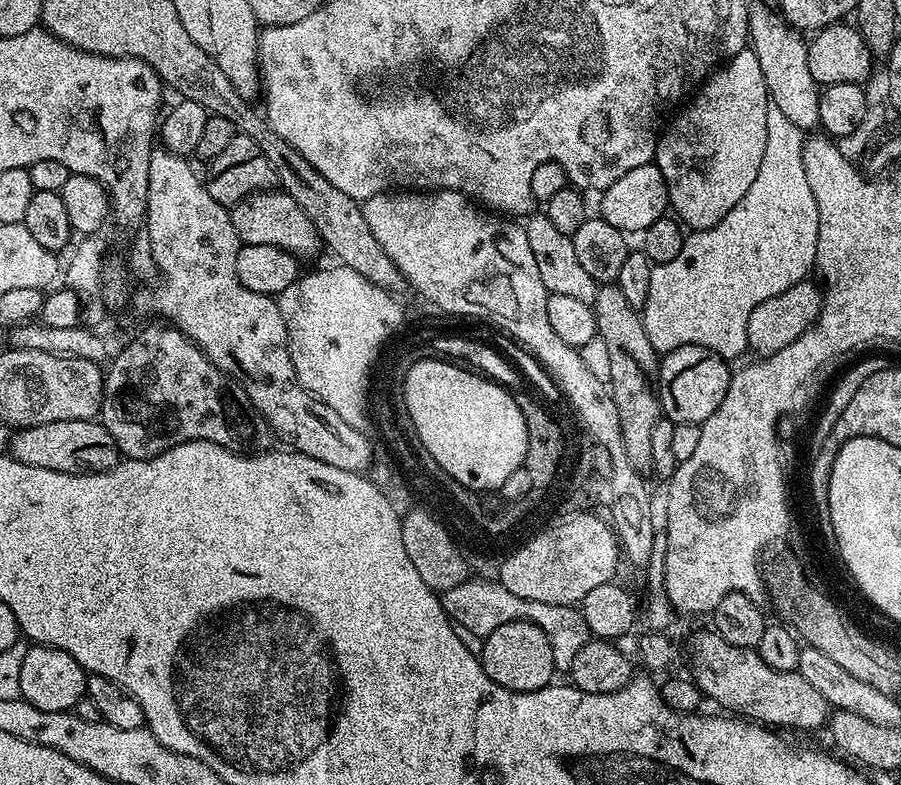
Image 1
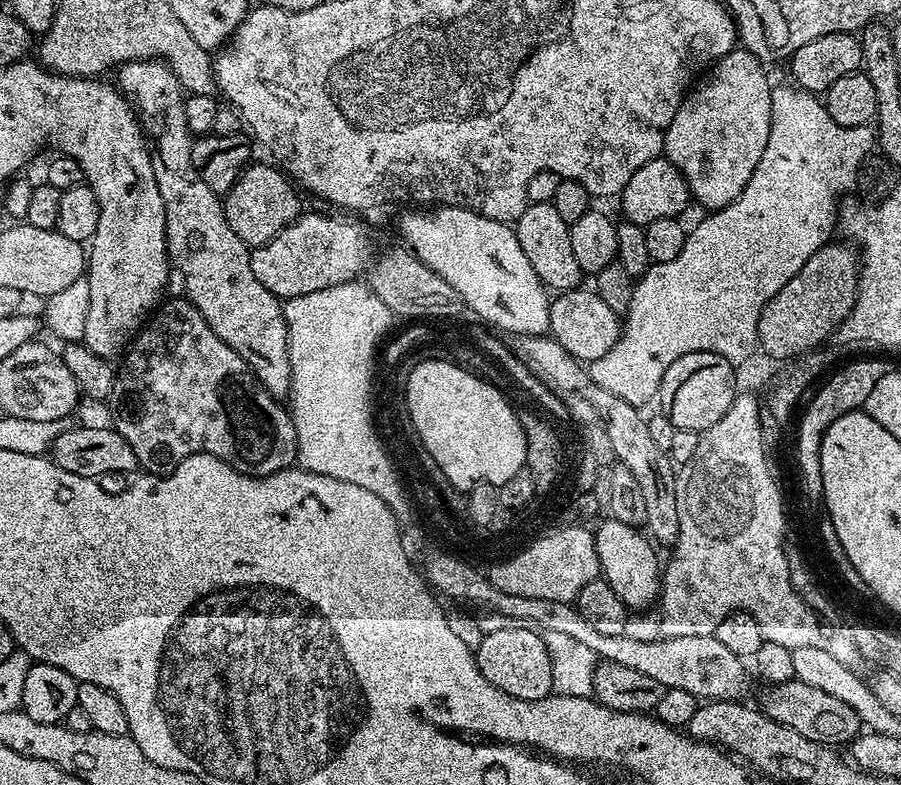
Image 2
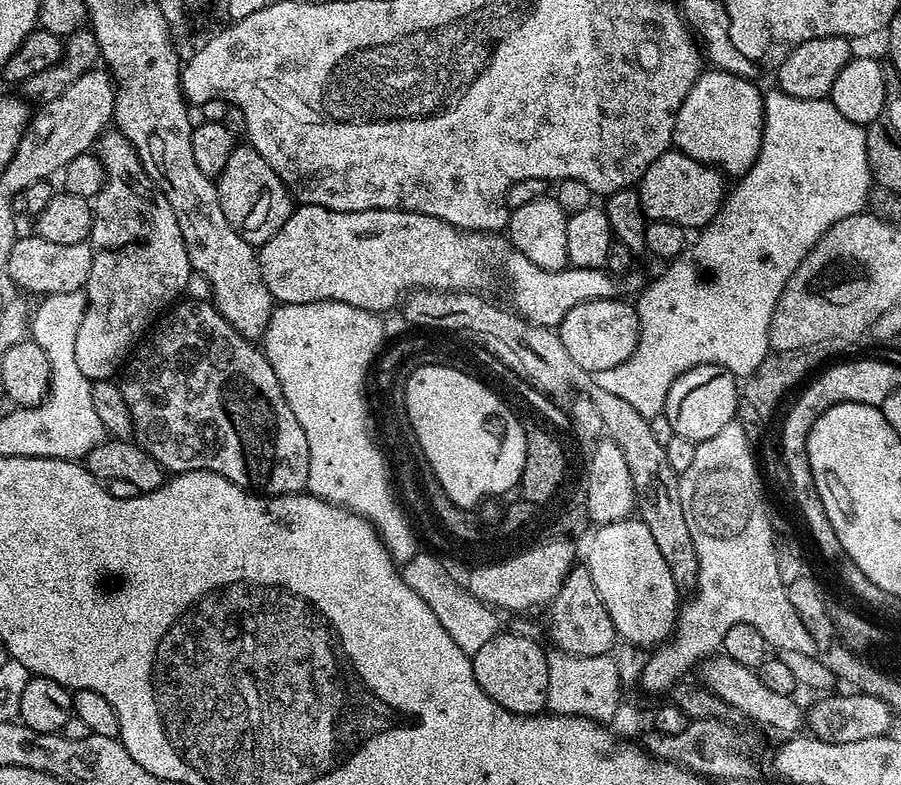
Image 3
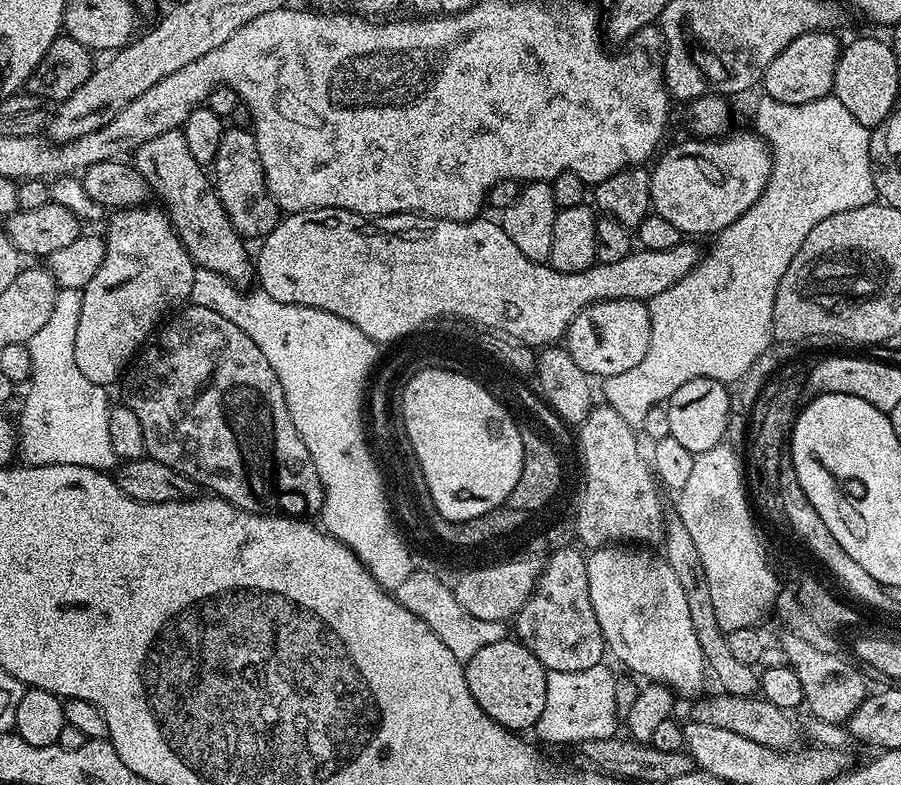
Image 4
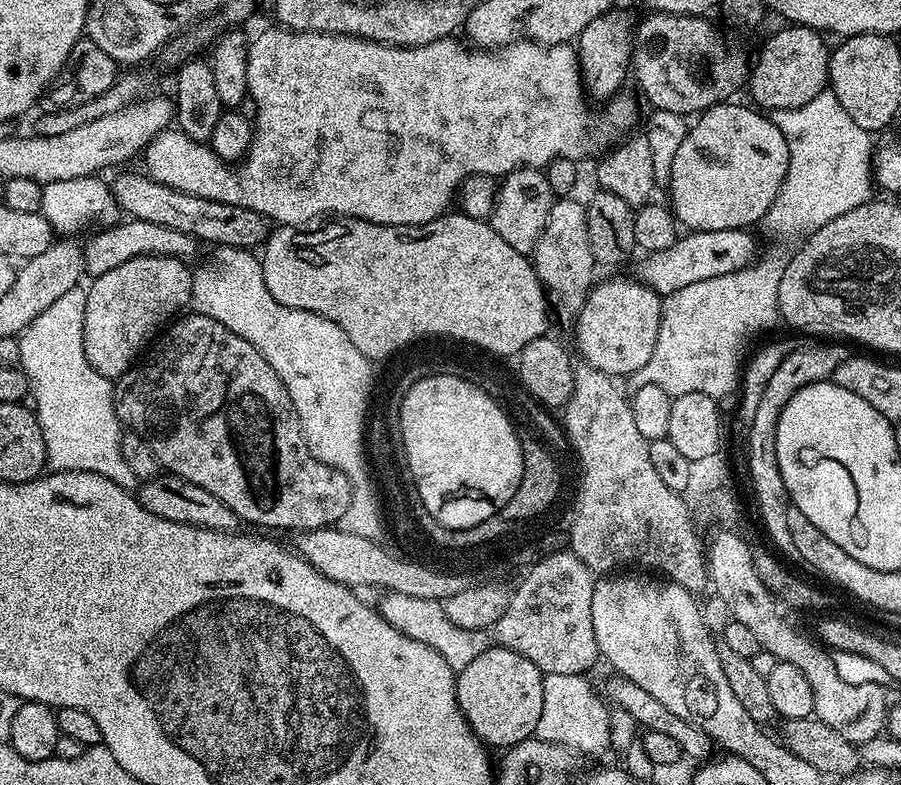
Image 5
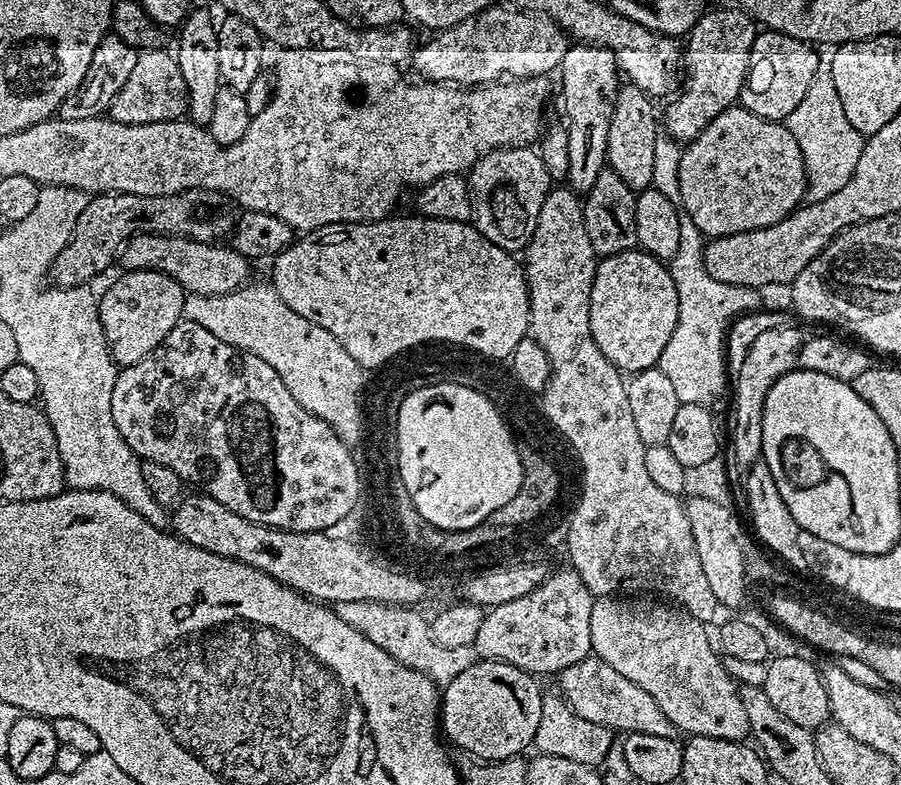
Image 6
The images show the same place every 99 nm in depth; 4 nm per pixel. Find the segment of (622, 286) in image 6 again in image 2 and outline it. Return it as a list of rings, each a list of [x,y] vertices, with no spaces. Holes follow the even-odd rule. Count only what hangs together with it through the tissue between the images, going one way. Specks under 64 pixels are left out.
[[[581,286],[572,289],[571,292],[559,293],[549,303],[550,322],[548,332],[552,339],[558,341],[570,355],[581,362],[591,362],[594,359],[601,359],[620,341],[622,335],[621,317],[594,290],[586,290]]]

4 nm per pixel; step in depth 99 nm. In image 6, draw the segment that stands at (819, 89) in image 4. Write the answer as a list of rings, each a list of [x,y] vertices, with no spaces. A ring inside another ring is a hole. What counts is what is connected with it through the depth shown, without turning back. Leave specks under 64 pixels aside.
[[[771,30],[757,31],[754,46],[750,50],[748,77],[740,91],[739,103],[746,110],[767,120],[787,121],[802,98],[806,98],[810,82],[821,75],[820,56],[816,52],[819,51],[808,41],[790,38],[790,34]]]

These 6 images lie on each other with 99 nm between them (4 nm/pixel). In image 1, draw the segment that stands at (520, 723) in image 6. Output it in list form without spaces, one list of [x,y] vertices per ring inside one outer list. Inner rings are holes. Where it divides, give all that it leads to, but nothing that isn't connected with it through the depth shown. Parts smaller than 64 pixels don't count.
[[[525,620],[506,622],[506,626],[498,626],[484,639],[484,649],[478,655],[480,664],[486,674],[498,686],[515,692],[533,692],[539,688],[547,688],[553,683],[558,669],[554,662],[554,650],[550,650],[550,638],[537,624]]]

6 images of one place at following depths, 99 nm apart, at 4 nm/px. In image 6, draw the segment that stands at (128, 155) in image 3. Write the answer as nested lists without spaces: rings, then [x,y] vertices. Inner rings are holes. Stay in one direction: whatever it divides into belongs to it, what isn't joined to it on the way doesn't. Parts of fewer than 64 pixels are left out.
[[[125,271],[99,297],[102,330],[117,365],[142,362],[174,330],[184,314],[185,290],[164,272]]]

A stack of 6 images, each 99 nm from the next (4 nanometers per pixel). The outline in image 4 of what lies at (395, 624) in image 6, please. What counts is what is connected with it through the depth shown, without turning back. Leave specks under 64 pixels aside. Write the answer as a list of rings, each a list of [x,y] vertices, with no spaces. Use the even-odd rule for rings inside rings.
[[[416,572],[394,591],[396,600],[406,606],[411,613],[422,618],[424,622],[446,643],[450,652],[460,661],[466,662],[478,654],[485,646],[505,640],[510,630],[505,621],[491,622],[474,617],[457,600],[455,591],[442,578],[433,573]],[[508,628],[508,630],[507,630]]]

